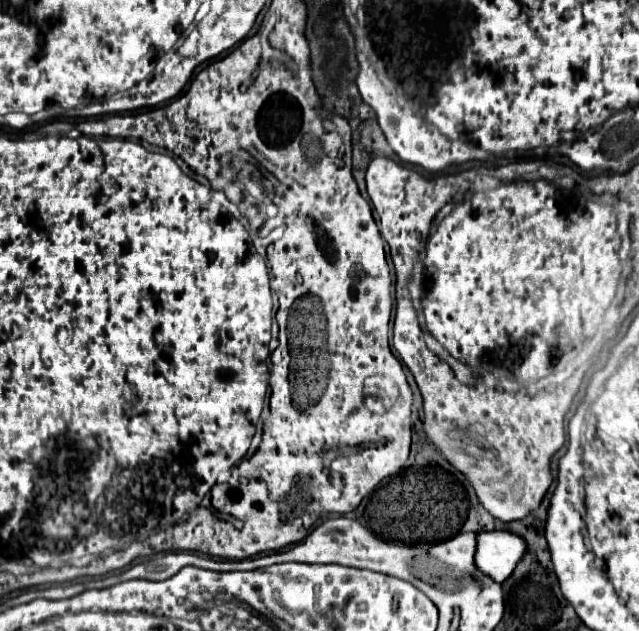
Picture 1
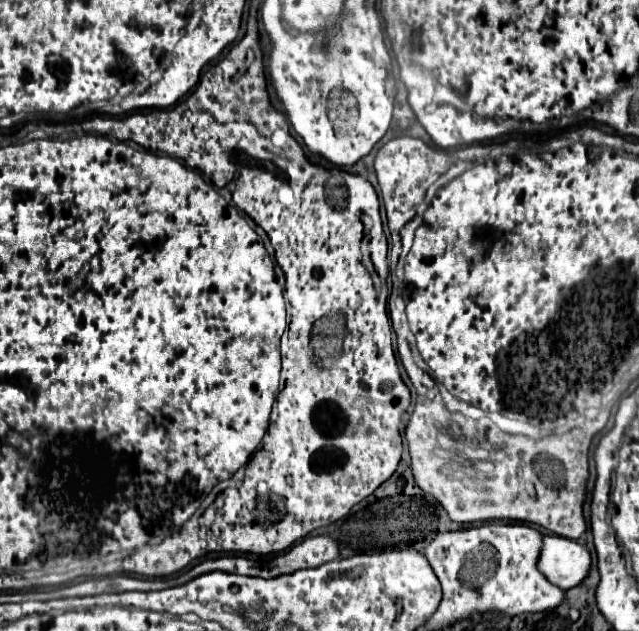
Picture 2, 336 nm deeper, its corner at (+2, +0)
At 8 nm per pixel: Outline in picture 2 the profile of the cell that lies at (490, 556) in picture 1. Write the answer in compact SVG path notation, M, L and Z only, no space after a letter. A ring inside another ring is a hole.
M543 535L537 569L559 589L571 589L583 581L589 573L589 565L591 555L577 541L559 535Z

